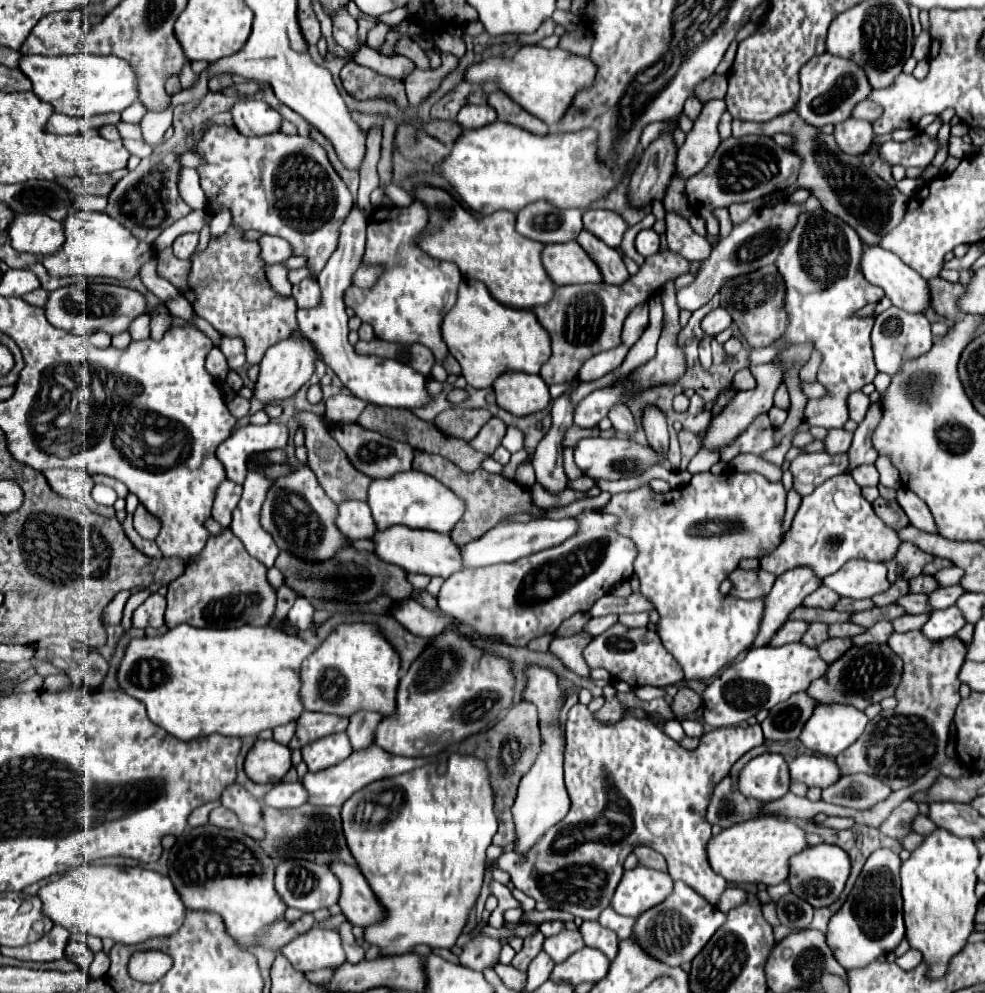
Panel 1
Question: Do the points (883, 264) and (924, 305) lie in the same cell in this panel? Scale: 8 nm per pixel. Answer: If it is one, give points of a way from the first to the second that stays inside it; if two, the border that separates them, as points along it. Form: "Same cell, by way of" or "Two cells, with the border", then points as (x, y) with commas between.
Same cell, by way of (906, 286)

